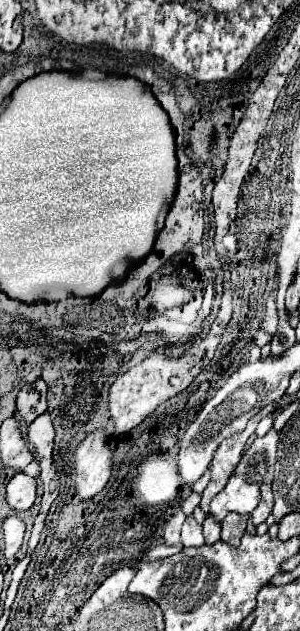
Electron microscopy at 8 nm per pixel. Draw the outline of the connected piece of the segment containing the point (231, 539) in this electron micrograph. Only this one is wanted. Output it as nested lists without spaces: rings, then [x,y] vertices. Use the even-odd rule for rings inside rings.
[[[230,513],[224,521],[222,521],[222,541],[230,543],[232,547],[238,547],[240,543],[240,537],[244,535],[246,531],[246,521],[248,521],[248,515],[238,515],[238,513]]]

